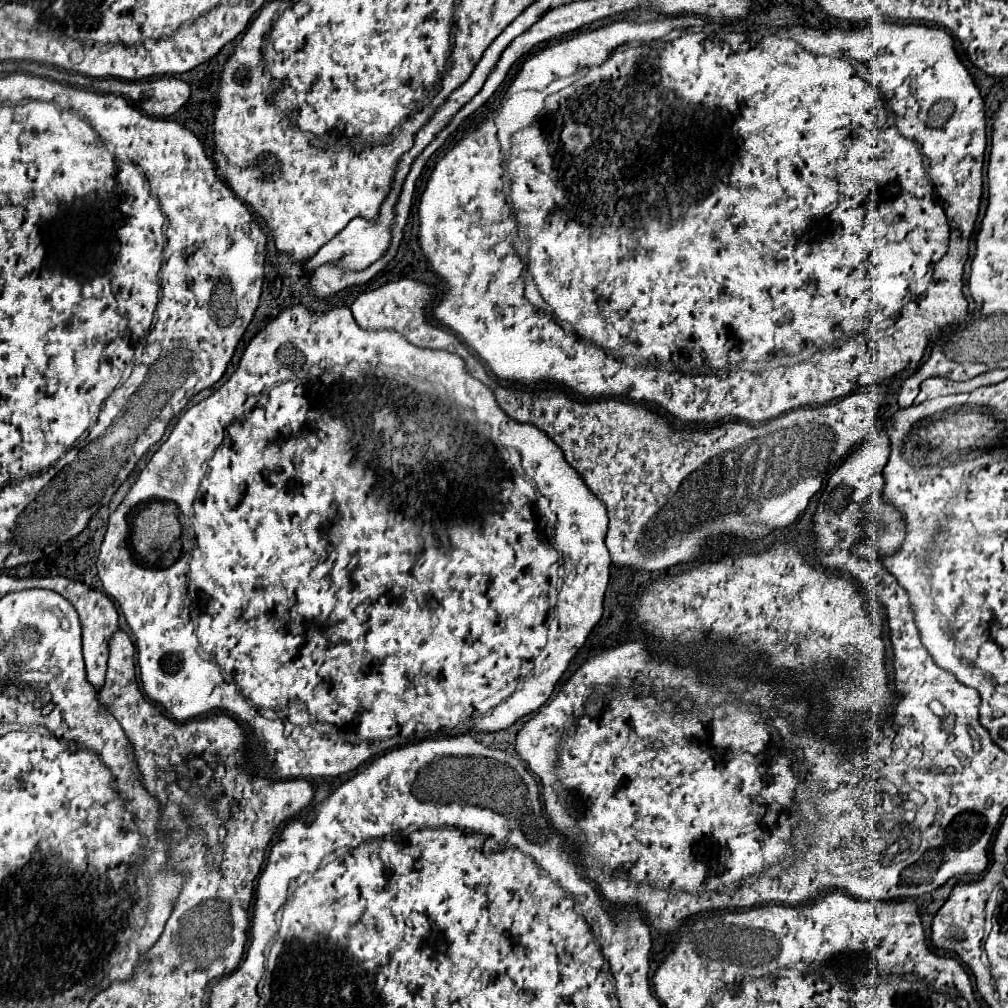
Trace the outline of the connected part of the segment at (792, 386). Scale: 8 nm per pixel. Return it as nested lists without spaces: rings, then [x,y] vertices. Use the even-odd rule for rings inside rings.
[[[675,16],[675,18],[665,18],[665,20],[645,22],[645,24],[637,24],[637,22],[627,22],[627,20],[623,20],[623,22],[615,22],[615,24],[601,26],[601,28],[597,28],[597,30],[589,30],[589,32],[575,34],[575,36],[571,36],[571,38],[567,38],[567,40],[561,40],[561,42],[557,42],[557,44],[553,44],[553,46],[547,46],[547,48],[543,48],[541,52],[537,52],[535,56],[531,56],[531,58],[523,64],[517,80],[513,82],[513,86],[509,88],[507,94],[515,94],[515,92],[521,92],[521,90],[541,92],[543,88],[547,88],[547,86],[549,86],[551,82],[555,82],[555,80],[573,78],[573,76],[575,76],[575,80],[573,80],[569,86],[561,88],[561,92],[551,94],[551,96],[545,100],[545,110],[543,110],[543,114],[539,116],[539,120],[537,120],[533,126],[529,126],[529,128],[525,128],[525,130],[521,130],[521,132],[517,132],[517,134],[513,136],[515,142],[513,142],[511,154],[507,156],[507,166],[505,166],[505,156],[501,156],[501,148],[499,148],[499,142],[497,142],[497,137],[499,139],[499,136],[497,136],[497,128],[495,128],[495,124],[493,124],[491,118],[489,118],[487,122],[483,122],[477,130],[469,132],[469,134],[467,134],[451,152],[447,152],[447,154],[439,160],[439,164],[435,166],[435,170],[433,170],[429,182],[427,182],[427,188],[425,188],[423,196],[421,196],[421,204],[419,204],[419,220],[421,220],[419,242],[421,242],[423,254],[427,256],[433,272],[437,272],[437,274],[445,280],[445,290],[443,290],[443,294],[441,294],[441,302],[433,308],[433,316],[435,316],[443,326],[449,326],[455,334],[459,334],[459,336],[467,342],[467,346],[473,348],[473,350],[487,362],[487,366],[491,368],[491,372],[493,372],[495,376],[499,376],[499,378],[503,378],[503,380],[509,380],[509,382],[515,382],[515,384],[523,384],[523,386],[553,380],[551,384],[565,386],[567,390],[573,390],[575,394],[581,394],[581,396],[585,396],[585,398],[619,396],[619,398],[629,398],[629,400],[633,400],[633,402],[651,402],[651,404],[655,404],[655,406],[661,406],[665,412],[671,412],[675,418],[679,418],[679,420],[683,420],[683,422],[715,424],[715,422],[725,422],[725,420],[731,420],[731,418],[739,418],[739,420],[747,420],[747,422],[751,422],[751,424],[759,424],[759,422],[765,422],[765,420],[775,418],[775,416],[779,416],[779,414],[785,414],[785,412],[789,412],[789,410],[793,410],[793,408],[827,404],[827,402],[831,402],[831,400],[837,400],[837,398],[841,398],[841,396],[847,396],[847,394],[855,392],[855,390],[861,388],[861,386],[881,383],[885,378],[891,378],[891,376],[895,376],[897,372],[901,372],[901,370],[905,370],[905,368],[917,368],[917,366],[921,364],[923,356],[925,356],[925,348],[927,348],[931,336],[933,336],[937,330],[941,330],[943,326],[955,324],[955,322],[963,322],[963,320],[967,318],[967,300],[965,300],[965,296],[963,296],[963,266],[965,266],[965,262],[967,262],[967,258],[969,258],[969,237],[974,233],[974,225],[980,208],[981,194],[983,194],[983,160],[985,160],[987,136],[985,136],[985,108],[983,108],[983,98],[981,98],[977,86],[973,84],[973,78],[969,76],[967,68],[965,68],[963,62],[959,60],[957,50],[955,50],[955,46],[953,46],[953,38],[951,38],[945,30],[941,30],[941,28],[915,26],[915,24],[903,26],[903,24],[889,24],[889,22],[875,22],[875,20],[869,22],[863,30],[851,30],[851,32],[845,32],[845,30],[829,30],[829,32],[823,32],[823,30],[809,30],[809,28],[791,28],[791,30],[789,30],[791,38],[795,38],[801,46],[799,46],[795,40],[781,40],[781,38],[777,38],[777,36],[765,36],[765,38],[753,42],[753,40],[747,38],[745,34],[714,31],[715,23],[713,24],[707,20],[703,20],[703,18],[699,18],[699,16]],[[699,26],[703,26],[704,32],[685,34],[690,31],[690,28],[699,28]],[[845,60],[849,60],[851,64],[855,64],[857,70],[859,70],[859,66],[865,66],[865,68],[869,70],[867,78],[869,78],[871,84],[865,82],[861,76],[857,76],[855,68],[853,68],[849,62],[845,62]],[[873,84],[879,88],[879,92],[883,94],[883,98],[885,98],[885,102],[889,104],[891,110],[885,106],[885,102],[881,100],[881,96],[879,96],[879,92],[877,92],[877,88],[875,88]],[[919,148],[921,148],[921,154],[929,160],[929,164],[925,164],[927,172],[925,172],[925,168],[923,168],[923,160],[921,160],[921,156],[919,156]],[[505,168],[507,168],[509,178],[511,178],[511,202],[513,202],[513,212],[511,212],[511,208],[509,208],[509,204],[507,204],[507,200],[505,200],[505,194],[503,194],[503,172],[505,172]],[[517,224],[519,224],[519,236],[527,236],[527,238],[529,238],[527,262],[525,262],[525,258],[521,258],[521,256],[517,254],[517,250],[515,250],[515,246],[513,246],[513,236],[516,235],[514,232],[517,232]],[[527,266],[529,266],[529,274],[533,276],[533,280],[535,280],[537,286],[539,286],[541,296],[543,296],[545,302],[549,304],[553,316],[555,316],[559,322],[569,322],[581,338],[579,338],[575,332],[569,332],[569,334],[565,336],[565,330],[555,322],[555,318],[553,318],[551,314],[545,316],[543,310],[535,308],[535,306],[529,302],[525,295]],[[595,344],[597,344],[599,348],[603,348],[603,350],[619,352],[621,356],[625,357],[619,358],[607,355],[603,350],[599,350]],[[735,364],[743,364],[745,370],[741,370],[741,368],[729,369],[735,368]]]

